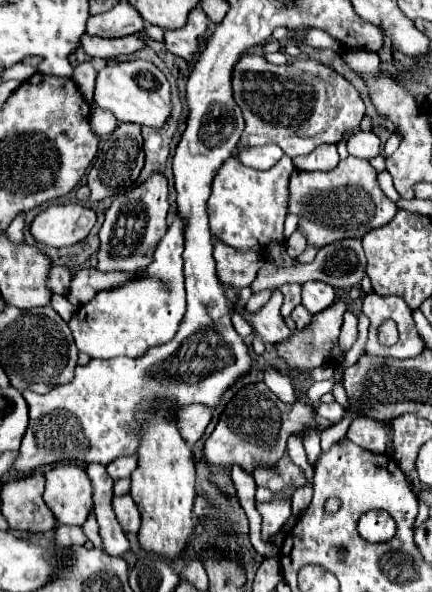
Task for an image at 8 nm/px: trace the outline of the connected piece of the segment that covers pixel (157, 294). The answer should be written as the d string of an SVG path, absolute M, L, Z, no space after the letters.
M177 213L165 237L157 245L155 261L141 271L141 277L117 289L99 293L93 301L83 305L69 321L69 329L77 349L97 359L113 357L141 357L147 349L163 345L179 329L185 315L185 287L183 287L183 249L185 249L185 219Z

